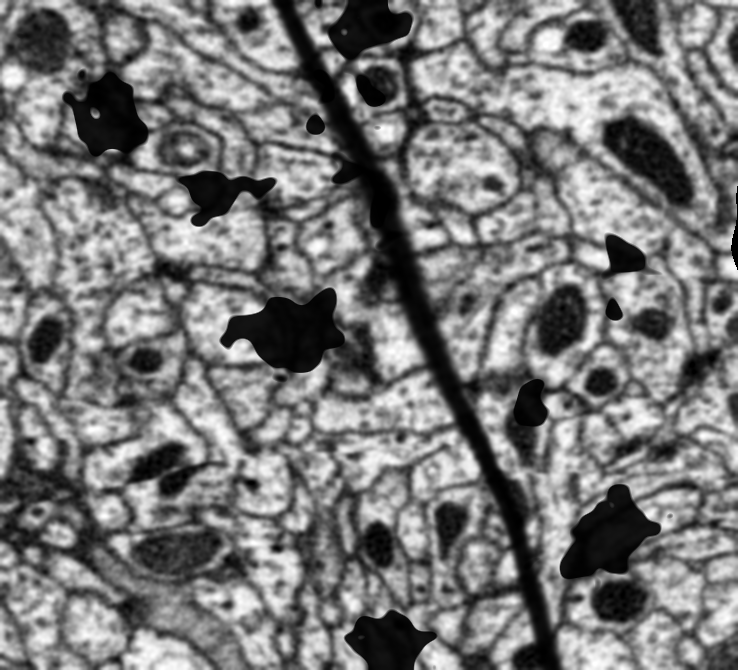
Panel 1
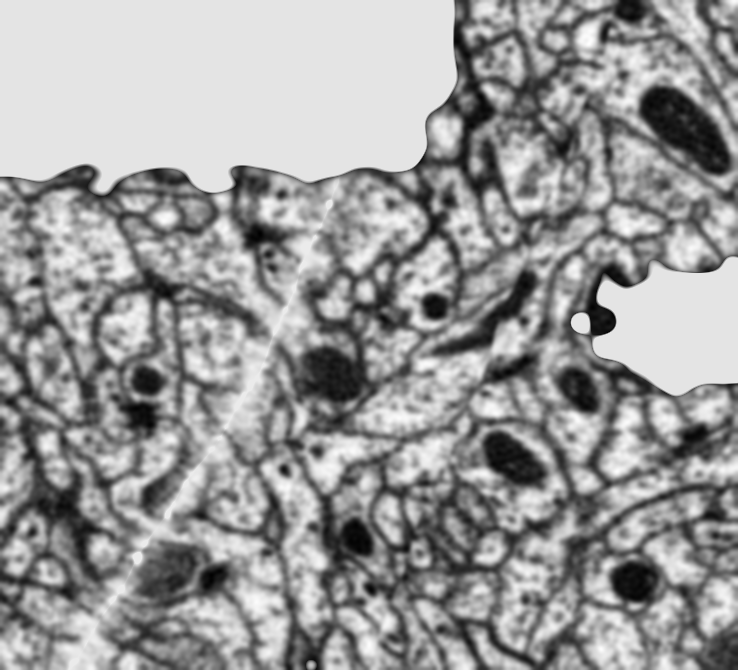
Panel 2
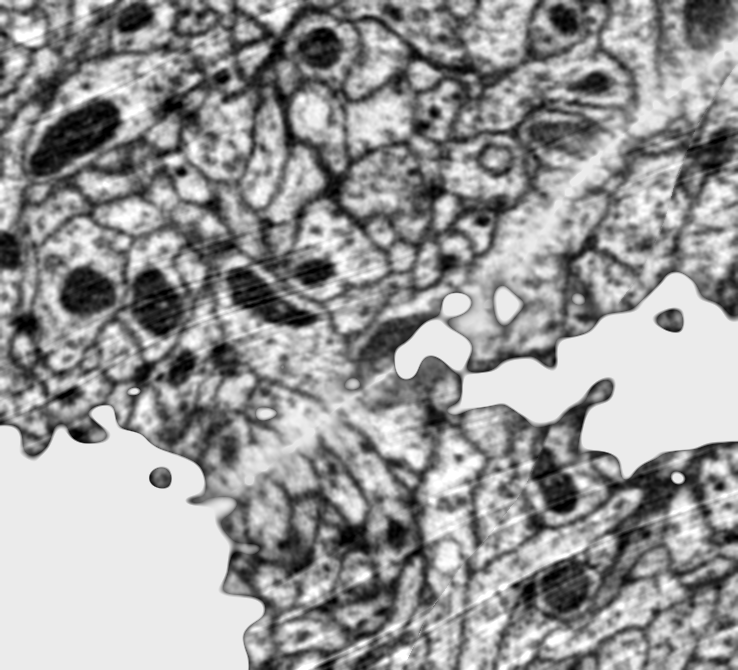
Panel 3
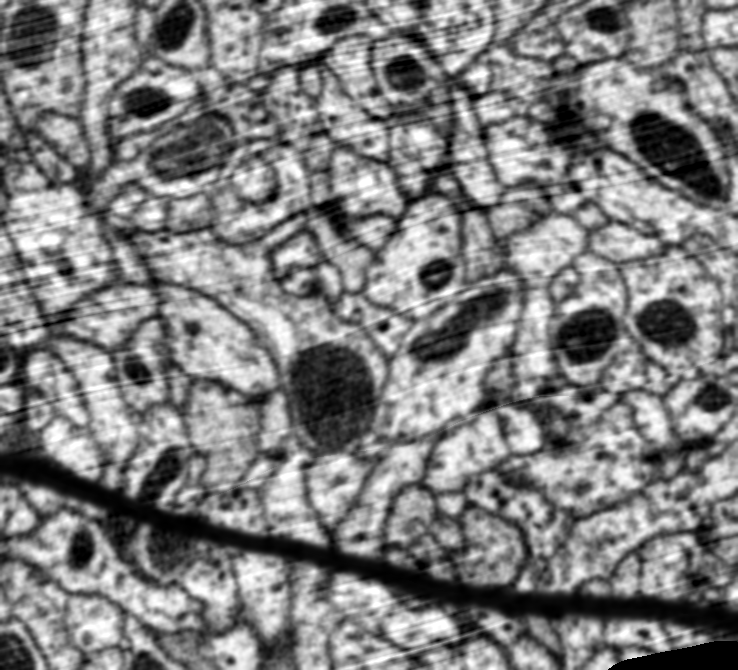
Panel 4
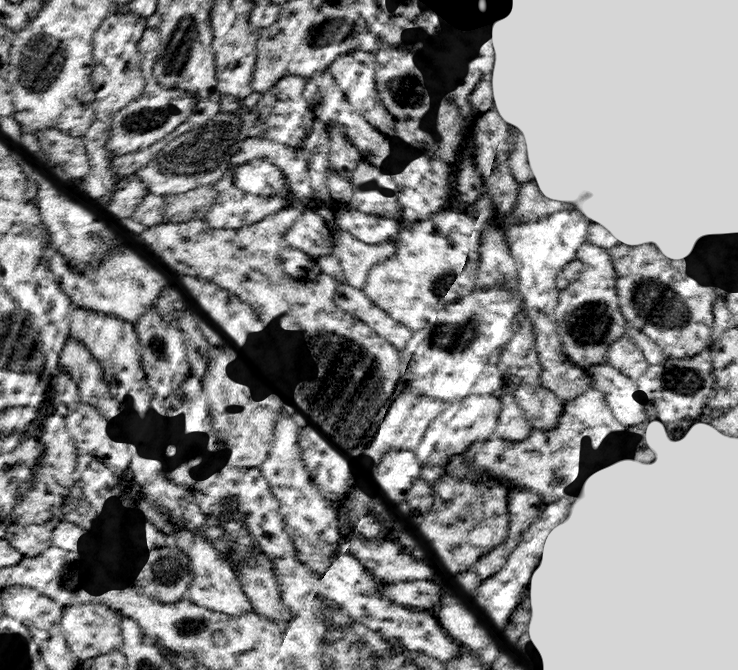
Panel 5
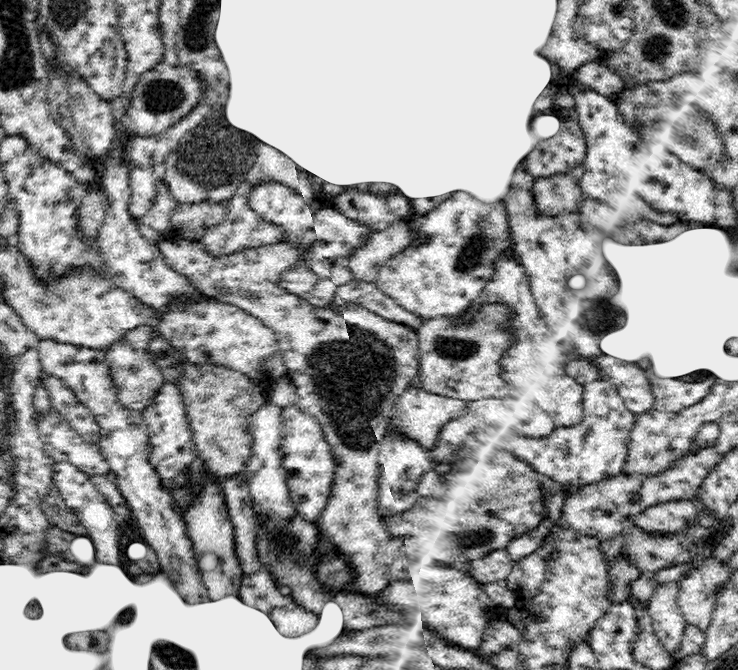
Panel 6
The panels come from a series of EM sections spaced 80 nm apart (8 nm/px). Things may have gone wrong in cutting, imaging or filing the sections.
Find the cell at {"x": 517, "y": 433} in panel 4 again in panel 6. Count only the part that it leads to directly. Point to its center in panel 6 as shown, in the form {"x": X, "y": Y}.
{"x": 534, "y": 421}

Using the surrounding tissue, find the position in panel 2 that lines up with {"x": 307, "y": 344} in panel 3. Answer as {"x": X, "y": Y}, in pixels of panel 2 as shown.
{"x": 419, "y": 382}

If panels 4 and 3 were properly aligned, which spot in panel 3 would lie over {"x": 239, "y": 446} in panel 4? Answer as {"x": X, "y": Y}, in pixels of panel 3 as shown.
{"x": 480, "y": 413}

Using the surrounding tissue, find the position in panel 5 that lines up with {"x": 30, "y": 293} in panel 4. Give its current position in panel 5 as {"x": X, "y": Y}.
{"x": 54, "y": 266}

